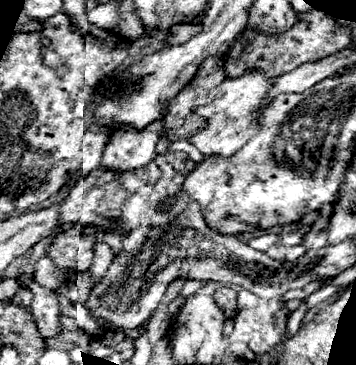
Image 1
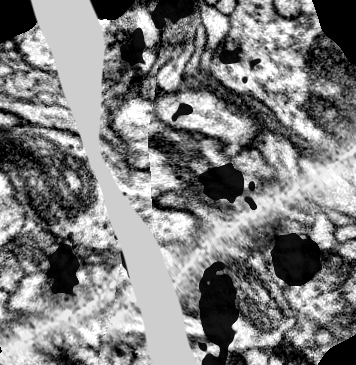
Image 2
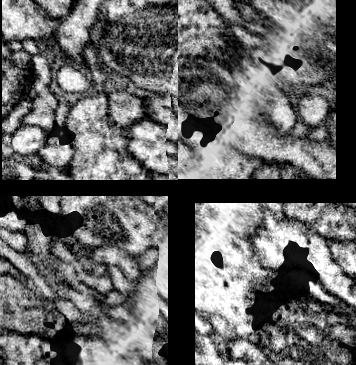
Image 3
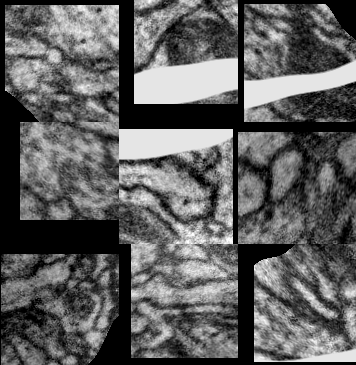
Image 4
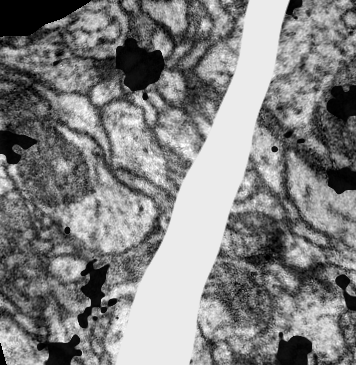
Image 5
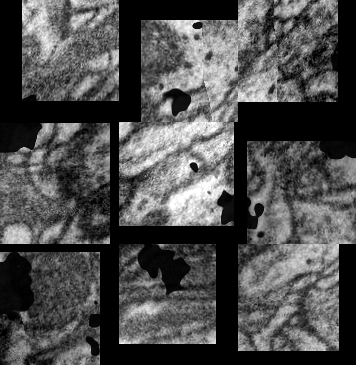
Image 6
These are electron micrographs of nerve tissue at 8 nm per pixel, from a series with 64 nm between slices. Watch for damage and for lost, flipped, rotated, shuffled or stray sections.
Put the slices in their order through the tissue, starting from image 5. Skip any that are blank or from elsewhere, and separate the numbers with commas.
5, 2, 1, 6, 3, 4

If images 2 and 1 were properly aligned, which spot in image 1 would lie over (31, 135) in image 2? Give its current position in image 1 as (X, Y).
(317, 97)

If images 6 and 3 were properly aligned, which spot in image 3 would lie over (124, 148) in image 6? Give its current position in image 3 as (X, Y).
(329, 142)

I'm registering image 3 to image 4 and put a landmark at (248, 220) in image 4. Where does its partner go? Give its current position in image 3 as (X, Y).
(123, 150)

